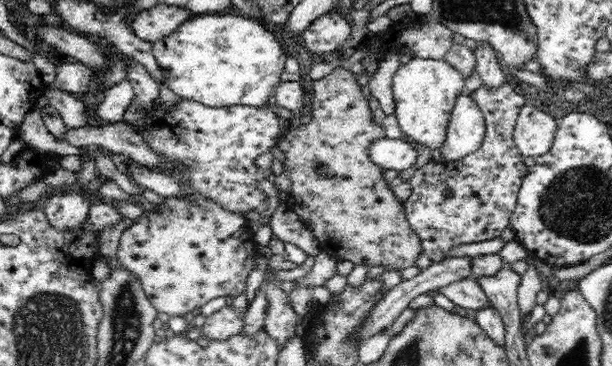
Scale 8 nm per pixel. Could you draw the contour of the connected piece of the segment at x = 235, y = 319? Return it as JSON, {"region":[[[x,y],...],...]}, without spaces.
{"region":[[[225,305],[217,313],[203,319],[201,335],[206,339],[228,339],[238,335],[244,326],[246,311],[236,310],[232,305]]]}

